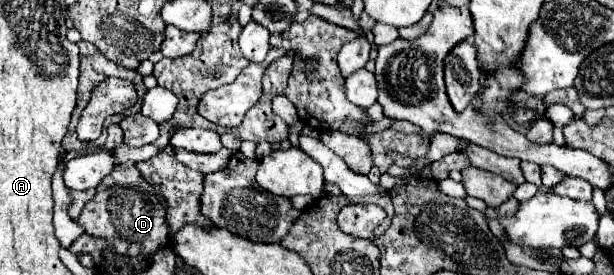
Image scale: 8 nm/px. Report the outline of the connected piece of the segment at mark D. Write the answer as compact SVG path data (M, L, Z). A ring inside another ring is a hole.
M126 162L116 166L96 188L96 196L84 206L78 224L86 234L108 238L112 248L120 254L152 256L168 244L170 226L166 222L164 204L164 198L160 200L160 196L152 192L150 184L140 176L136 164Z

